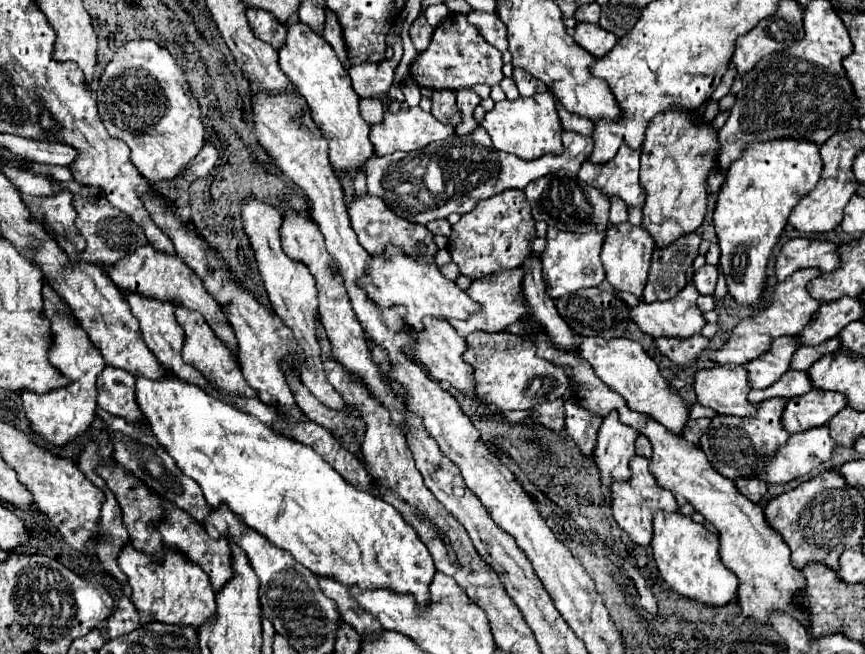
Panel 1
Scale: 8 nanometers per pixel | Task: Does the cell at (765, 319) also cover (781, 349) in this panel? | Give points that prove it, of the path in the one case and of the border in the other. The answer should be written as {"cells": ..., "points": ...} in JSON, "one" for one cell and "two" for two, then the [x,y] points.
{"cells":"two","points":[[745,365],[752,360],[757,360],[760,356],[766,355],[766,352],[770,351],[774,340],[781,337],[798,338]]}

